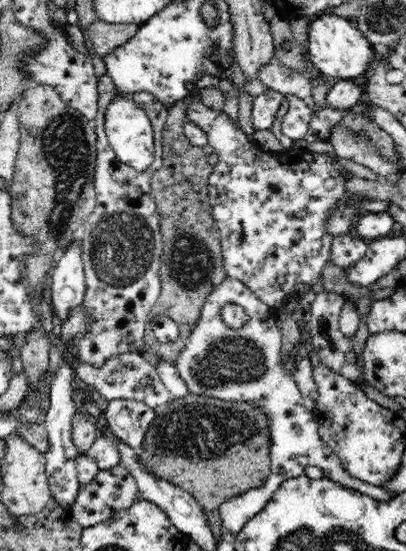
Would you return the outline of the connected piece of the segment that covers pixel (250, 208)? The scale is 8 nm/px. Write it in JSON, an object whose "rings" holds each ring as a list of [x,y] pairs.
{"rings":[[[191,100],[189,108],[187,108],[187,119],[194,122],[202,130],[208,138],[208,144],[214,148],[217,153],[218,163],[213,167],[212,173],[208,176],[207,195],[212,208],[212,215],[215,219],[218,231],[220,232],[220,242],[222,247],[223,261],[225,273],[227,277],[237,279],[245,284],[253,293],[255,293],[260,300],[274,311],[281,310],[284,301],[294,294],[295,285],[303,283],[311,287],[319,287],[321,290],[321,276],[325,264],[330,260],[330,251],[335,237],[328,236],[325,232],[324,223],[328,212],[334,207],[334,204],[341,198],[345,190],[345,180],[351,178],[349,173],[335,157],[327,154],[319,154],[317,152],[307,151],[304,148],[296,148],[284,150],[281,154],[271,154],[267,151],[261,150],[259,145],[254,142],[251,135],[245,134],[241,128],[222,110],[212,109],[205,106],[201,101]]]}

